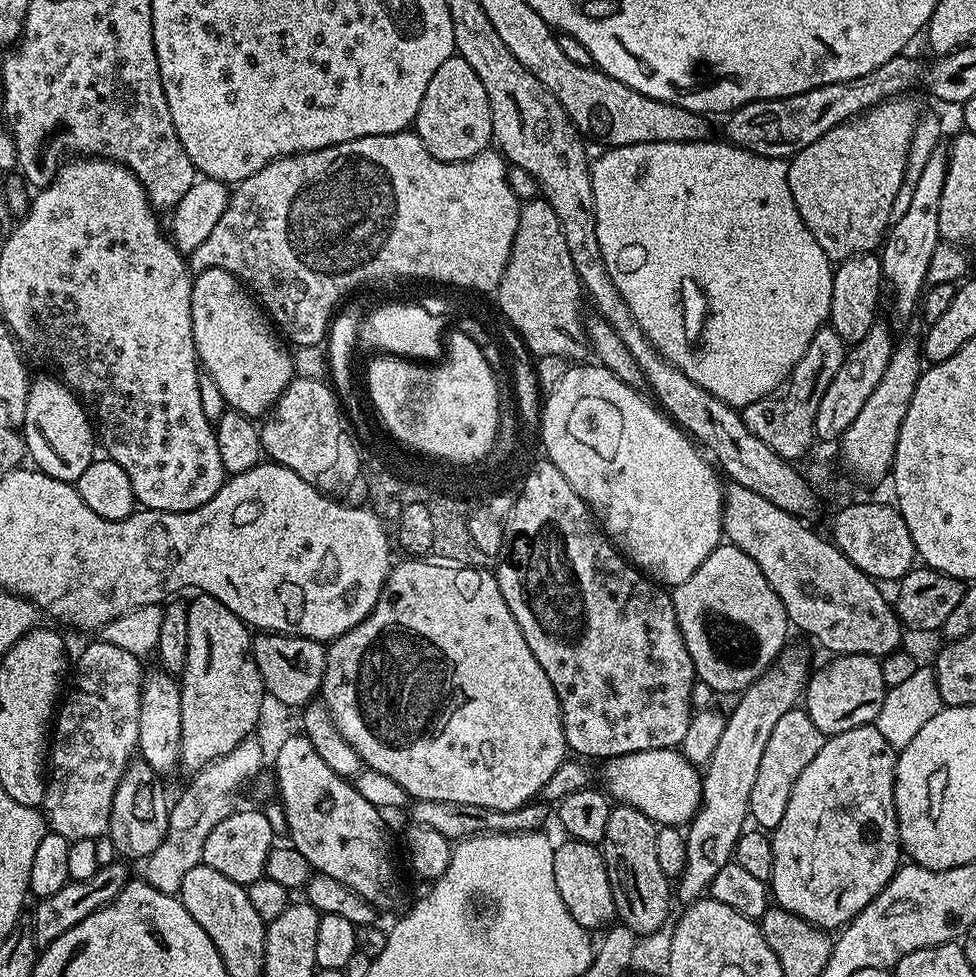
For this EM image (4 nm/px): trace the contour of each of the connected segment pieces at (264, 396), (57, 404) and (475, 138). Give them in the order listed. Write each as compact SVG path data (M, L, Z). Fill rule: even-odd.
M211 268L205 272L198 272L195 273L192 282L190 310L199 367L208 372L210 378L214 378L214 382L218 382L218 390L222 390L222 398L226 398L229 409L253 418L260 418L271 412L276 407L276 400L294 379L292 352L289 345L274 331L269 317L262 311L251 291L240 283L238 276L226 270Z
M40 376L37 380L35 377L29 383L26 414L22 421L24 447L39 471L50 478L75 482L97 455L98 440L89 409L63 380L52 376Z
M454 54L438 66L430 86L426 86L422 106L418 106L414 131L434 158L446 162L474 158L493 143L490 98L486 98L486 86L466 58Z

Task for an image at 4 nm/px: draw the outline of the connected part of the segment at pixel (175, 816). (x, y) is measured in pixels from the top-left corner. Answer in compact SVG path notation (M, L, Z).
M255 735L245 738L222 758L206 765L201 772L195 773L185 790L184 796L175 797L168 814L168 833L164 836L162 846L154 850L143 865L143 879L147 880L154 890L162 890L162 894L176 896L182 886L182 878L194 870L194 866L202 863L202 850L210 830L222 822L232 812L237 811L236 799L244 788L244 783L255 781L261 775L264 764L264 748L256 741Z

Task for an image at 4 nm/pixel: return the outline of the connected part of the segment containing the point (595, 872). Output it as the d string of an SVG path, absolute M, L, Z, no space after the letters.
M571 838L565 841L565 844L555 845L554 882L558 882L558 894L562 894L562 902L566 902L566 910L574 914L574 922L578 922L578 926L589 930L607 929L617 919L617 914L604 853L595 844Z

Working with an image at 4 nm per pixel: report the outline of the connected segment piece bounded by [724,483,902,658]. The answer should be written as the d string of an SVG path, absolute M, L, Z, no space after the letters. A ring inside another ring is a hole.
M729 483L724 488L724 536L727 543L738 546L738 550L742 550L742 554L750 554L750 558L754 558L754 562L758 562L758 570L762 570L762 574L766 574L766 582L770 582L770 586L774 590L774 594L778 594L778 598L782 598L782 606L788 615L789 625L793 629L801 628L808 636L813 636L822 647L828 651L828 654L838 656L849 656L850 654L866 654L867 656L875 656L883 658L889 656L890 653L897 651L901 647L900 632L902 633L902 625L900 619L896 616L895 607L886 597L880 593L881 585L873 580L871 576L867 576L862 570L858 570L854 566L854 562L850 562L850 558L846 558L846 554L842 554L840 549L832 543L831 539L819 536L812 528L807 528L805 521L799 516L791 516L786 510L782 510L778 506L774 506L774 502L766 502L766 498L762 498L762 494L754 494L754 490L746 490L746 486L741 484Z

